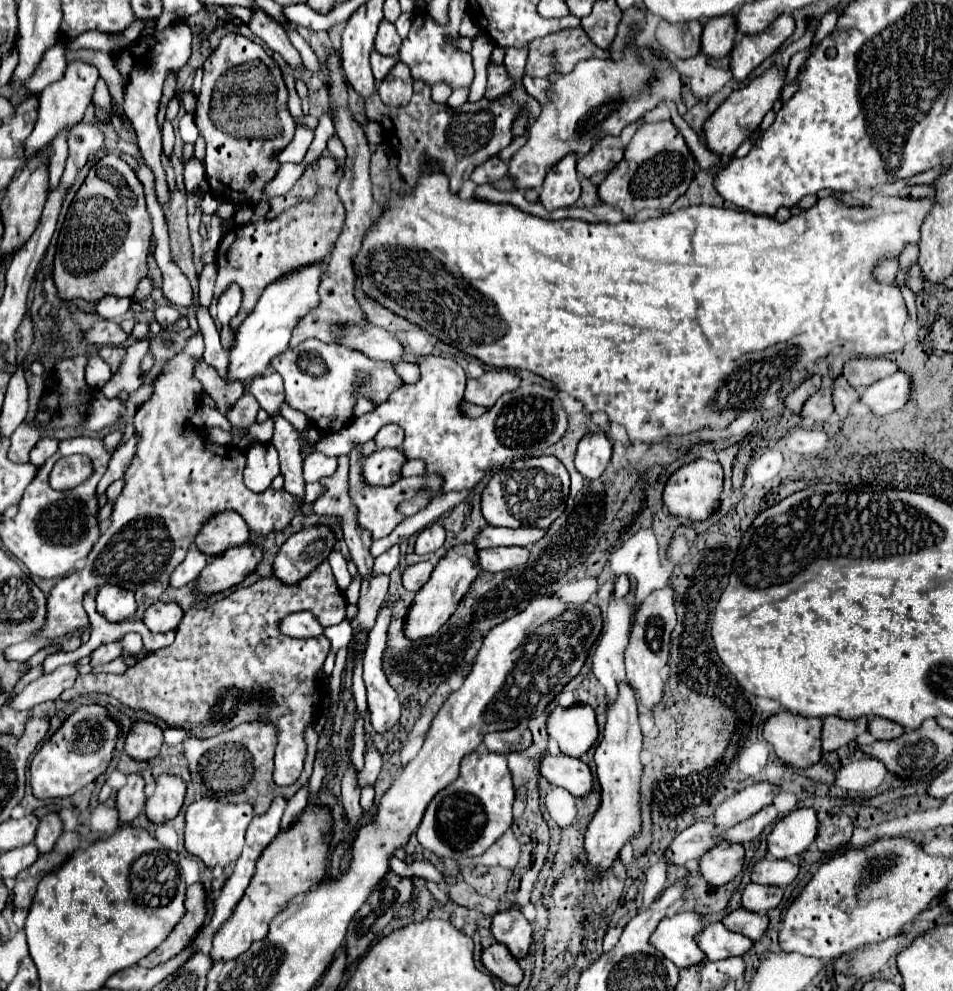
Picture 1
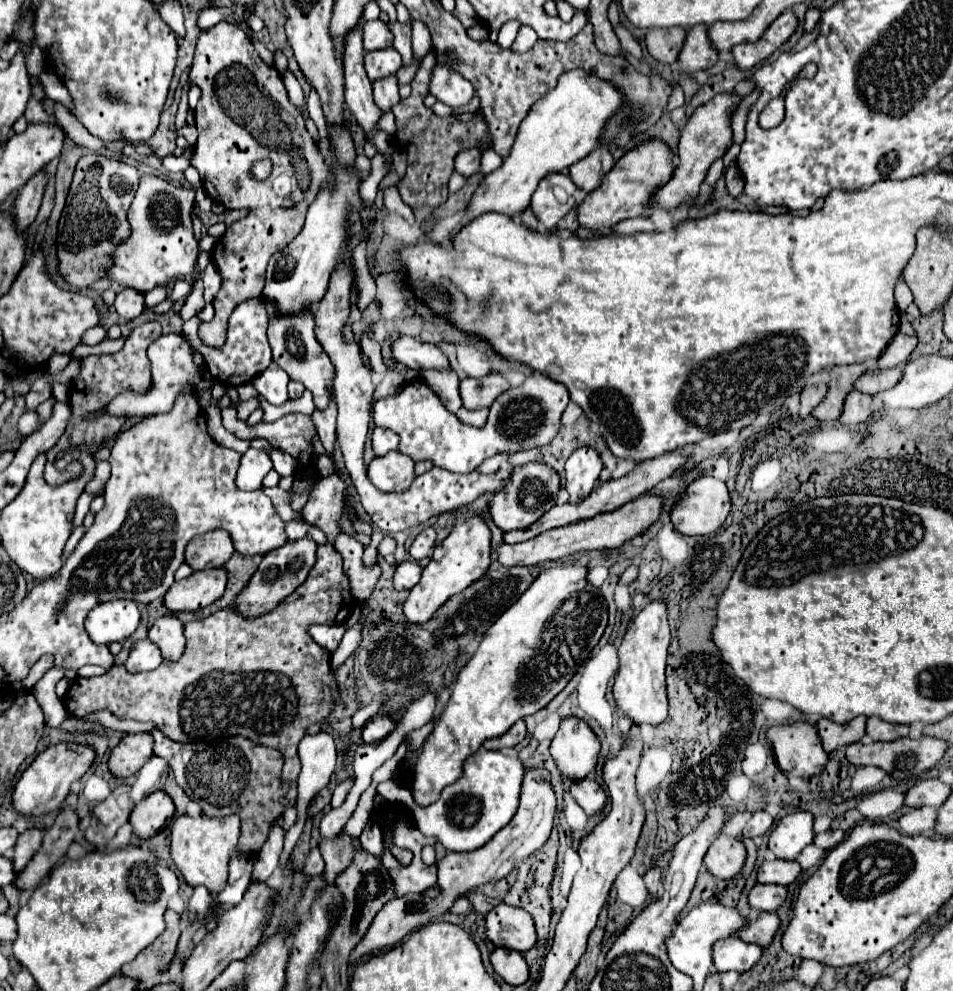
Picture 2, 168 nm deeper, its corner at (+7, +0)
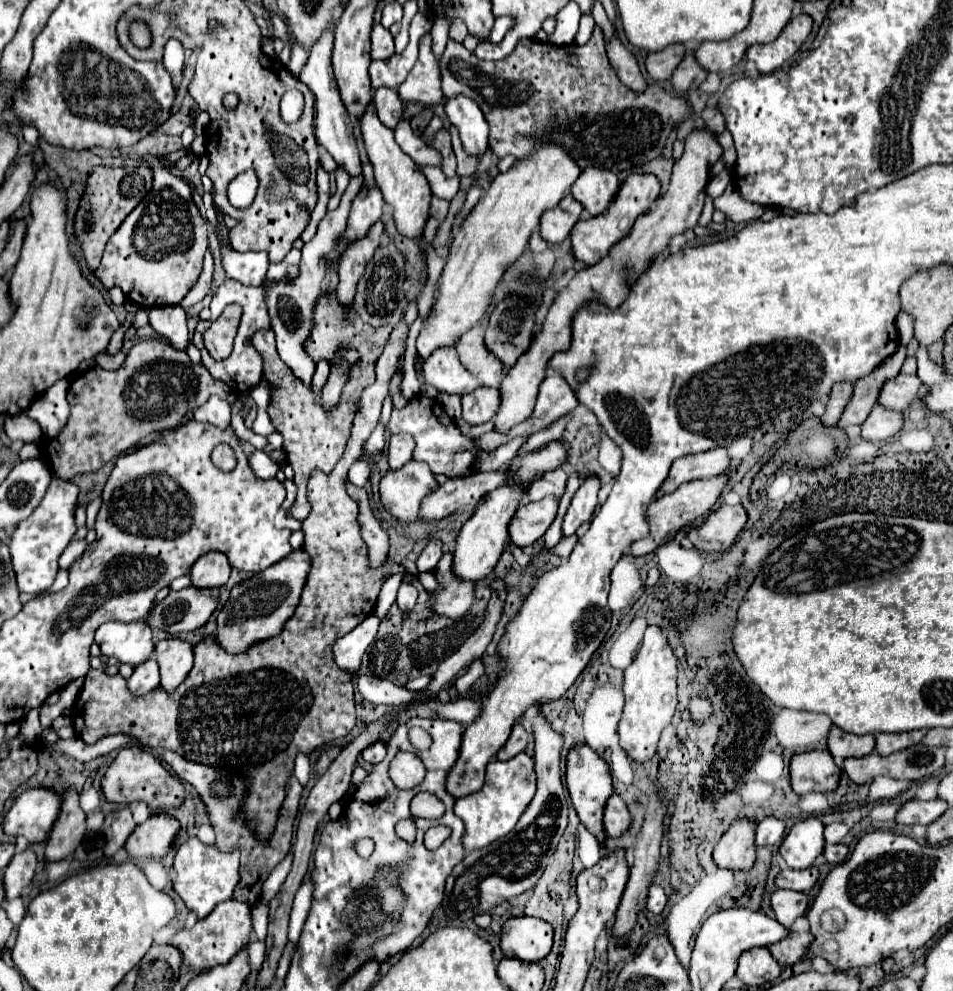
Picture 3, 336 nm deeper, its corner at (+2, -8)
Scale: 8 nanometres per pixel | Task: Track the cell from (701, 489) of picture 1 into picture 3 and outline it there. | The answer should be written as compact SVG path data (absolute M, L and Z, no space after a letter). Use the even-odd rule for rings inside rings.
M724 505L708 515L708 519L688 529L688 539L700 551L726 551L746 523L742 505Z

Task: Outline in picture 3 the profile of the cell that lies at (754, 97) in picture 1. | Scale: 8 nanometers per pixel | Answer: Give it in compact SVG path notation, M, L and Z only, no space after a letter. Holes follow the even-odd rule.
M708 127L704 129L694 129L684 143L684 153L680 159L676 159L674 169L672 169L672 179L670 187L666 193L662 193L654 205L638 217L634 223L632 231L620 239L606 257L602 257L596 265L590 265L574 275L574 279L568 283L566 289L558 293L554 299L544 327L540 335L532 341L530 349L518 359L518 363L510 369L508 377L502 381L500 391L502 391L502 405L498 409L498 417L494 417L496 431L506 433L510 427L526 421L536 403L538 395L538 385L546 377L546 363L556 351L566 351L570 347L572 331L570 331L570 319L578 307L582 307L584 301L604 301L608 307L618 307L626 295L628 295L628 281L634 279L638 273L642 273L648 263L662 253L662 249L668 245L668 239L672 235L684 233L686 229L692 229L698 223L698 217L704 209L704 199L706 199L706 185L710 181L710 167L722 159L722 147L716 139L716 133Z

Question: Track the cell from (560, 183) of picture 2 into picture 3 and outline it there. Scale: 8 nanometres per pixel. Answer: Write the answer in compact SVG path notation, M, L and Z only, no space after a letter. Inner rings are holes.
M572 195L562 197L558 207L548 209L548 211L542 213L540 235L550 243L564 241L570 235L576 221L580 219L582 211L584 211L584 207Z

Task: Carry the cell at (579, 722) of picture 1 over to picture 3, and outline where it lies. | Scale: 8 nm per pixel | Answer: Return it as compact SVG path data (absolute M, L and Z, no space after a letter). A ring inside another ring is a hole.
M578 743L568 751L568 757L566 757L566 787L568 787L572 805L578 813L578 817L580 817L580 821L602 843L606 839L606 833L604 833L604 827L602 827L602 809L604 809L606 799L612 795L612 779L610 779L608 763L590 745Z

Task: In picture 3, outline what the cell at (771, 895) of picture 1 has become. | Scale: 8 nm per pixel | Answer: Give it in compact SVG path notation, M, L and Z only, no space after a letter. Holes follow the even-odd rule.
M776 889L770 897L770 907L776 915L776 921L784 927L790 927L794 923L796 917L804 915L808 909L808 901L804 893L796 893L796 891L782 891Z

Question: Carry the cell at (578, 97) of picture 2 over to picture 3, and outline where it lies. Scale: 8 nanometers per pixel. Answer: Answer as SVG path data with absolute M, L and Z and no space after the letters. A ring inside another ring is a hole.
M542 143L542 145L538 145L538 149L534 149L532 155L518 159L506 173L500 173L492 181L492 185L488 187L484 197L464 217L458 233L454 235L452 251L450 251L450 257L444 265L442 277L440 277L440 301L434 307L430 319L424 323L420 337L416 341L420 357L430 355L438 347L452 345L460 335L464 335L468 329L472 329L482 319L486 307L492 301L494 287L498 285L504 269L522 255L530 235L540 225L540 215L546 209L552 209L558 205L558 201L570 191L570 187L578 179L578 175L580 175L578 163L570 157L570 153L560 143Z

